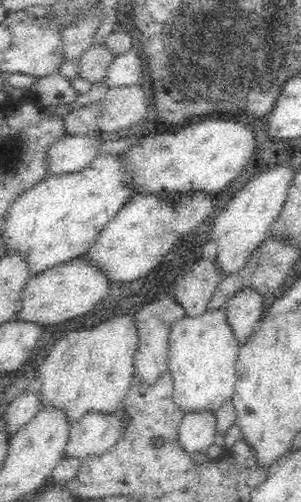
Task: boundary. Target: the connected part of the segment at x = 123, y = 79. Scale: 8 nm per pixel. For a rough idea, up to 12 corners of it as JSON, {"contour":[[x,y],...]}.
{"contour":[[138,52],[114,57],[102,82],[135,86],[142,72]]}

